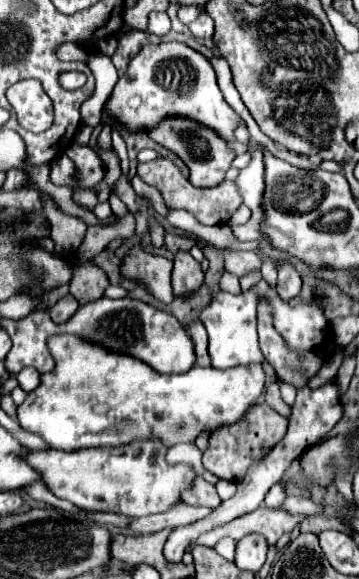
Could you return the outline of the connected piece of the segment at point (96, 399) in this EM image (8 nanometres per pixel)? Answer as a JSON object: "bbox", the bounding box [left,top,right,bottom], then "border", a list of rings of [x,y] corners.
{"bbox":[18,334,266,450],"border":[[[72,334],[48,338],[48,350],[56,366],[52,372],[40,376],[40,386],[32,390],[18,406],[18,422],[24,430],[42,436],[56,450],[76,450],[78,438],[84,434],[90,434],[90,442],[82,440],[80,448],[128,446],[128,442],[136,438],[156,438],[164,442],[166,448],[172,448],[180,442],[194,444],[202,432],[210,434],[220,426],[240,422],[246,410],[256,404],[266,382],[266,374],[260,364],[226,370],[194,366],[186,374],[158,374],[138,358],[104,350],[104,346],[94,346],[92,342],[84,342]]]}

